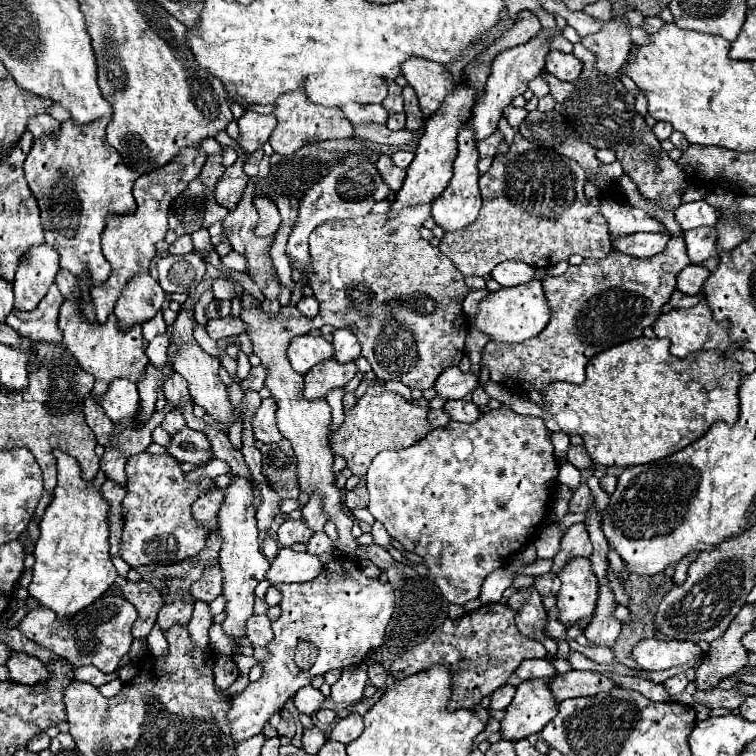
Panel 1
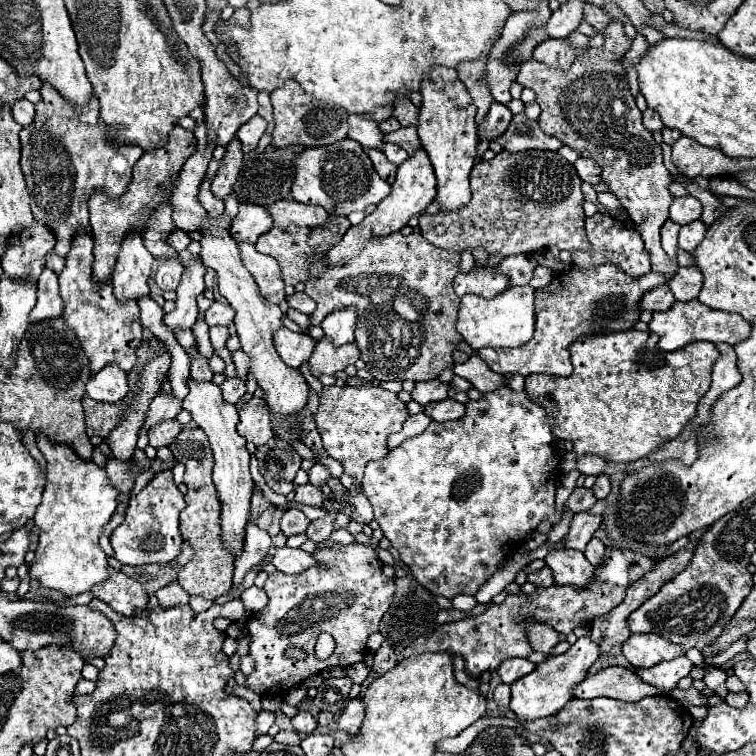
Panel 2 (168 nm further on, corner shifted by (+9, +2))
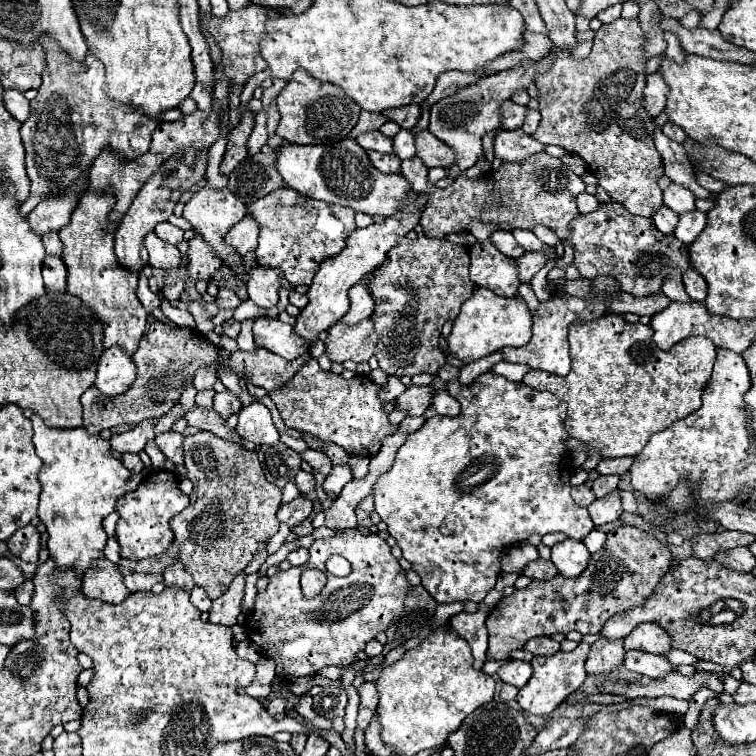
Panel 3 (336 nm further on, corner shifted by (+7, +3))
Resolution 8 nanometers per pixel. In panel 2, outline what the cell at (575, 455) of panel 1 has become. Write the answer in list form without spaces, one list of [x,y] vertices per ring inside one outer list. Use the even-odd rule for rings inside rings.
[[[583,454],[583,456],[577,456],[577,466],[575,466],[581,474],[603,474],[607,464],[605,460],[601,460],[599,456],[593,456],[593,454]]]

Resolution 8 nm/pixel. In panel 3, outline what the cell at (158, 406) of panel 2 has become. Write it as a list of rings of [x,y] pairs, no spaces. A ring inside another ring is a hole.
[[[149,419],[149,421],[139,423],[139,425],[133,427],[131,431],[115,433],[109,441],[111,441],[111,447],[113,447],[115,451],[119,451],[119,453],[127,453],[127,451],[139,453],[139,451],[143,451],[145,443],[147,443],[149,439],[153,439],[153,437],[155,437],[155,433],[153,433],[153,421]]]

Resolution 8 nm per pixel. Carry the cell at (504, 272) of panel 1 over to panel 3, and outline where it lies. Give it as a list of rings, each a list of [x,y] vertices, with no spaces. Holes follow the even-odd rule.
[[[531,251],[531,253],[525,253],[523,257],[517,259],[517,265],[519,265],[519,279],[521,281],[531,281],[531,277],[549,261],[547,253],[545,251]]]

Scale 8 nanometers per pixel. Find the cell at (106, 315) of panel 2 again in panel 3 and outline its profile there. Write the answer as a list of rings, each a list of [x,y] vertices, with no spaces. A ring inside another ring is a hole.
[[[103,189],[103,193],[105,195],[95,195],[95,191],[87,191],[73,211],[71,223],[59,231],[63,243],[61,255],[67,265],[67,291],[81,297],[81,301],[103,321],[105,349],[121,345],[129,355],[133,355],[145,333],[147,313],[135,295],[137,273],[125,271],[113,253],[115,225],[111,225],[109,213],[115,207],[115,195],[113,189]]]

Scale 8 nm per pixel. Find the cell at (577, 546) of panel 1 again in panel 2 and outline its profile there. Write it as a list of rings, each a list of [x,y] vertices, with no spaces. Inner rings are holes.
[[[589,512],[575,514],[569,526],[569,532],[563,538],[565,548],[575,548],[585,552],[585,546],[593,538],[593,532],[599,528],[599,524],[601,524],[601,516],[593,516]]]

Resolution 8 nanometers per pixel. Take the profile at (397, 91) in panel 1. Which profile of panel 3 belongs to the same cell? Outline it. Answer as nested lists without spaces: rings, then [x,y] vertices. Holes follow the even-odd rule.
[[[361,110],[357,125],[355,129],[349,133],[349,139],[359,137],[359,133],[367,133],[367,131],[375,131],[379,129],[387,119],[383,119],[381,113],[372,113],[369,111]]]

